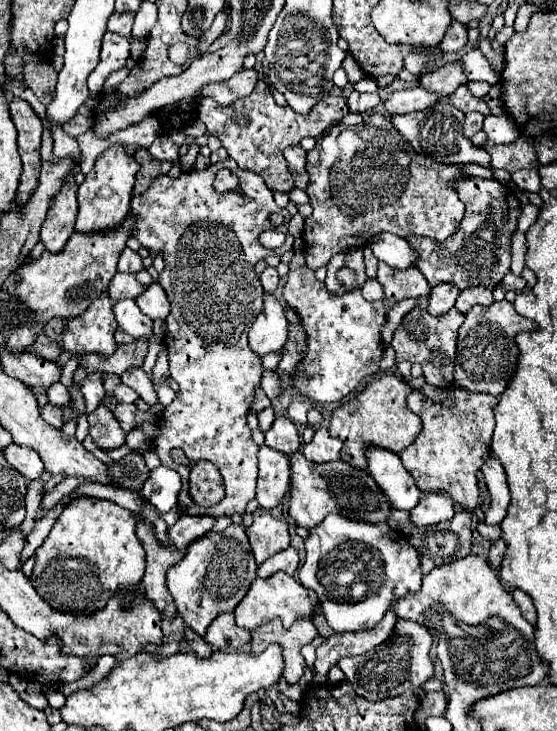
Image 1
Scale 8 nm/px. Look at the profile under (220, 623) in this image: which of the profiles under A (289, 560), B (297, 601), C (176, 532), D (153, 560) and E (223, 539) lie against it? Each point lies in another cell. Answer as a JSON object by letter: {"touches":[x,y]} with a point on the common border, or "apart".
{"A":"apart","B":{"touches":[240,626]},"C":"apart","D":"apart","E":{"touches":[214,619]}}

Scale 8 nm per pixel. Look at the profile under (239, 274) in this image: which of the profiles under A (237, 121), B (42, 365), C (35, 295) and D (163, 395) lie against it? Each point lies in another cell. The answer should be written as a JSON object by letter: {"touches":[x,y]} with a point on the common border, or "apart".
{"A":{"touches":[253,171]},"B":"apart","C":{"touches":[133,223]},"D":{"touches":[171,400]}}

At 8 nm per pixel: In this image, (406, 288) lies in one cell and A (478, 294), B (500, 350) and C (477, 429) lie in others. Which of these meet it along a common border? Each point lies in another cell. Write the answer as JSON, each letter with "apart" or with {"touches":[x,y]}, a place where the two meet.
{"A":"apart","B":"apart","C":"apart"}

